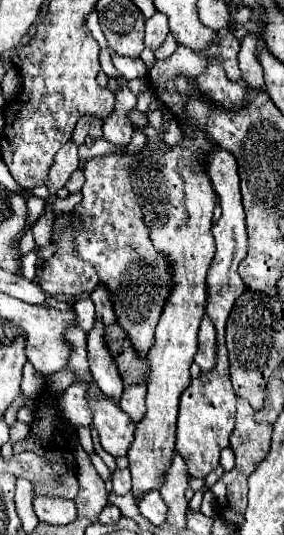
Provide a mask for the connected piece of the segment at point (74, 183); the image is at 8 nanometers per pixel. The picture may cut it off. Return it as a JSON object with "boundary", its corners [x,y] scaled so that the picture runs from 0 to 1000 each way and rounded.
{"boundary":[[[275,314],[246,331],[246,336],[229,344],[232,353],[246,359],[275,359],[275,355],[289,353],[289,348],[299,340],[299,331],[292,318]]]}

